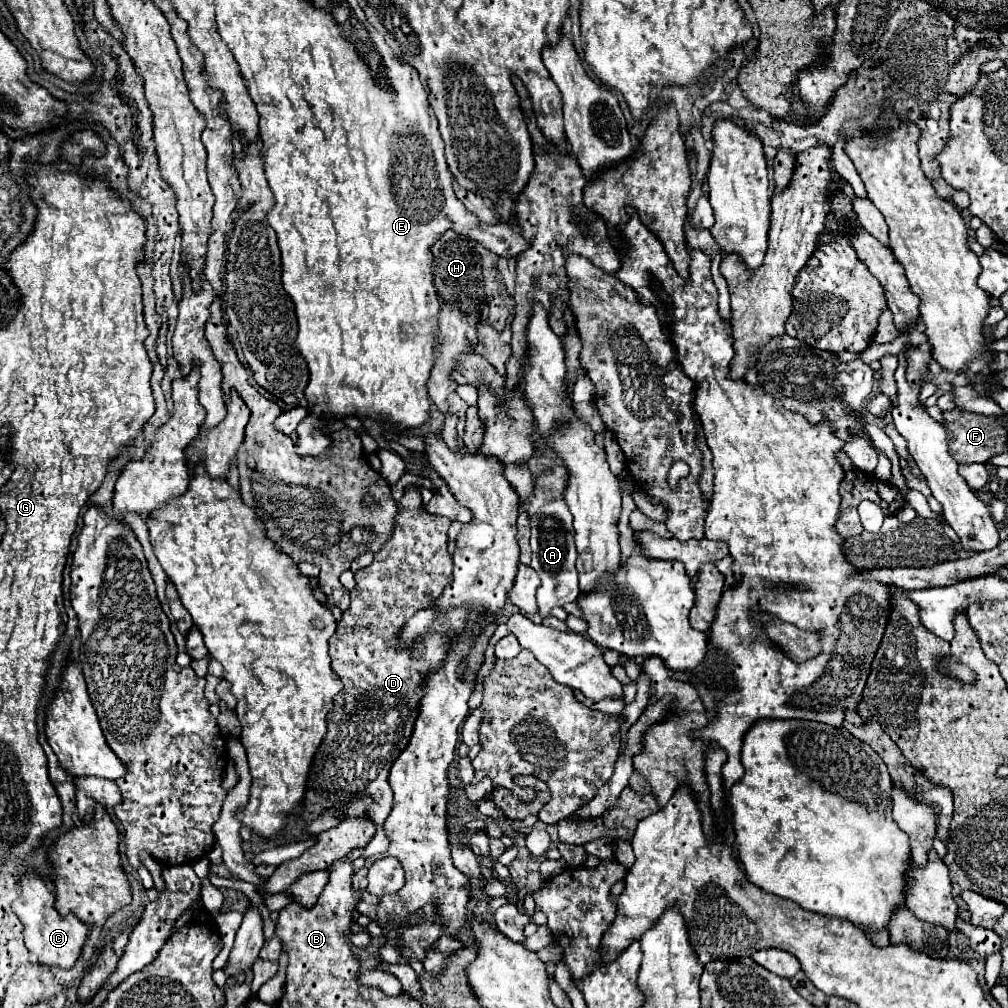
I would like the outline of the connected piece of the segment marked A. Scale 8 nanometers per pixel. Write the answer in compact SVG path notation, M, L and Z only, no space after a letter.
M562 498L548 500L534 516L530 516L530 544L532 544L532 568L538 572L542 584L538 588L538 614L542 618L550 616L554 606L564 606L576 602L580 596L578 590L578 572L576 572L576 546L574 546L574 526L572 514Z

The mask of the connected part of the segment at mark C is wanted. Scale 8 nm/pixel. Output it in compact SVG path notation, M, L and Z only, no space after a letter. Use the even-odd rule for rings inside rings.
M24 870L20 874L20 896L12 902L12 910L24 926L26 948L32 952L32 956L40 964L60 966L60 968L70 968L74 964L74 960L80 956L82 946L86 942L88 926L84 922L80 922L74 914L68 914L64 918L56 912L54 894L46 888L44 878L40 878L32 870Z

